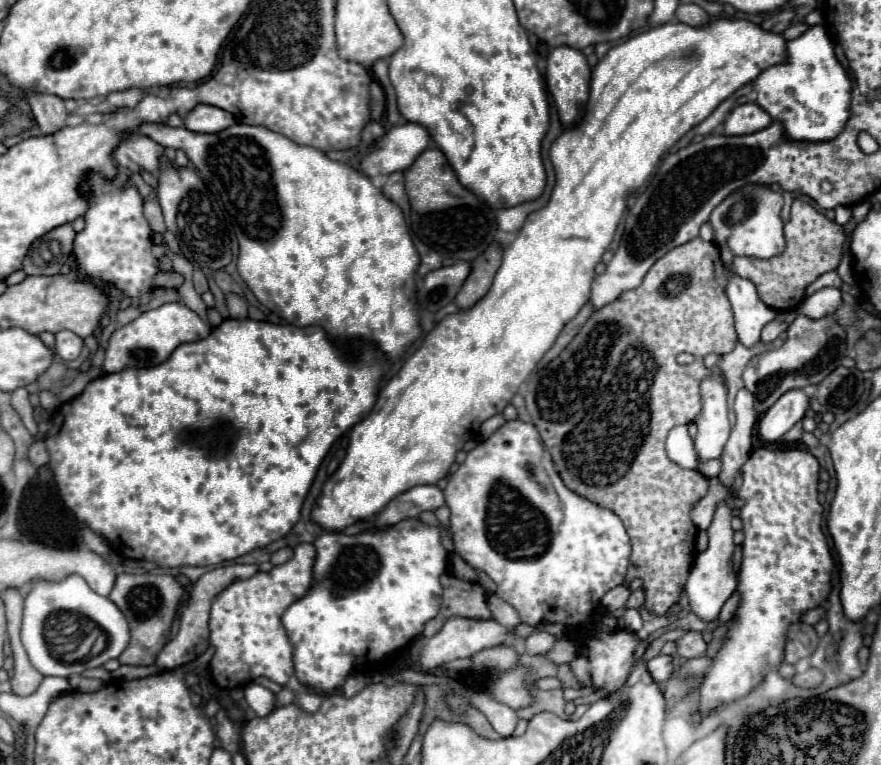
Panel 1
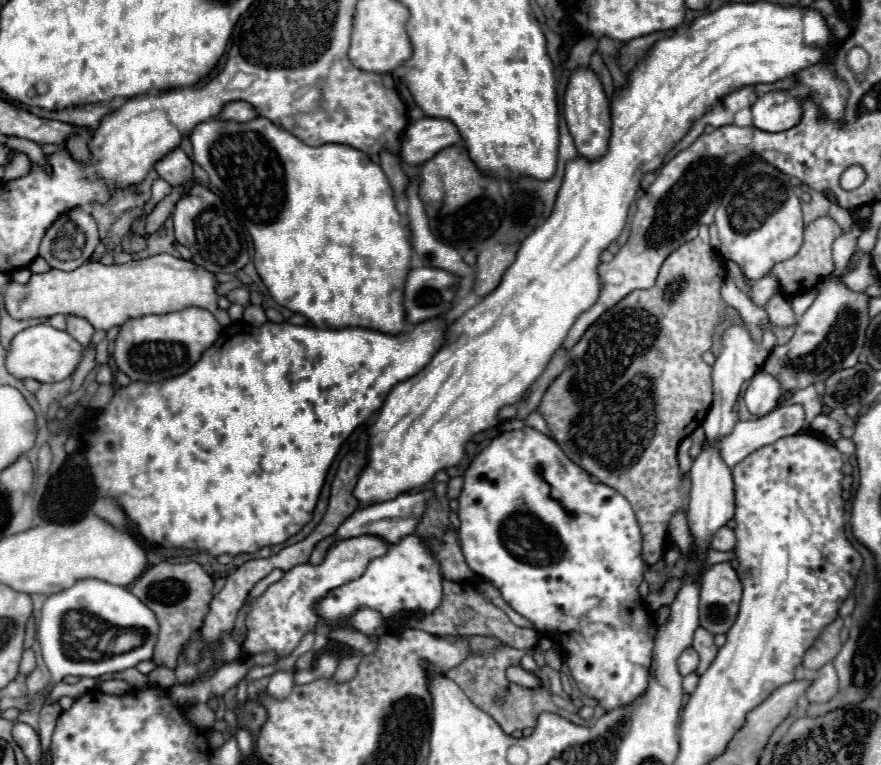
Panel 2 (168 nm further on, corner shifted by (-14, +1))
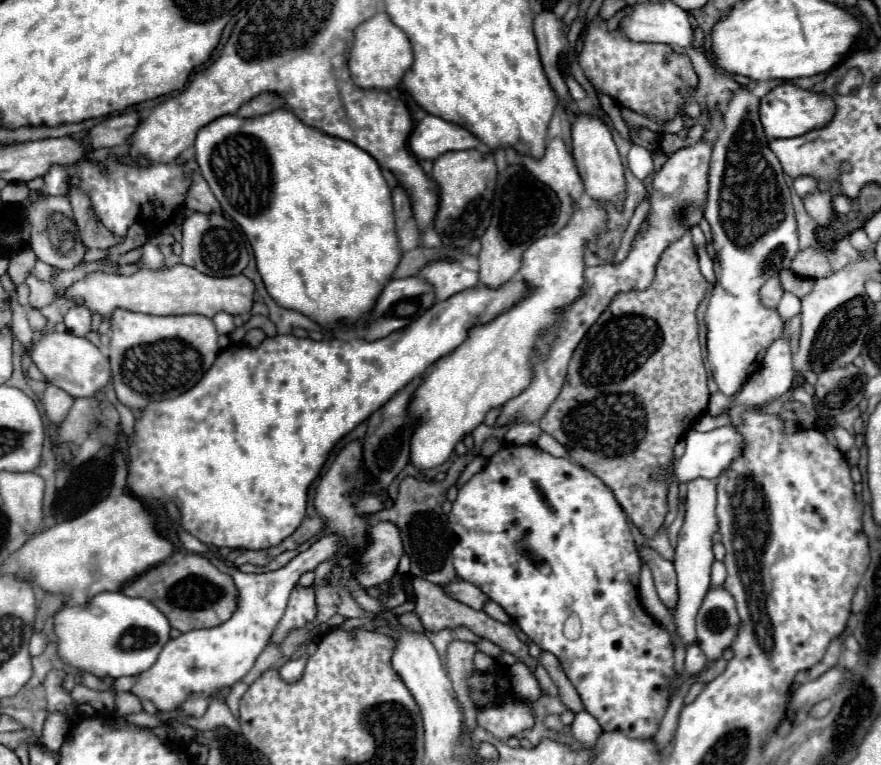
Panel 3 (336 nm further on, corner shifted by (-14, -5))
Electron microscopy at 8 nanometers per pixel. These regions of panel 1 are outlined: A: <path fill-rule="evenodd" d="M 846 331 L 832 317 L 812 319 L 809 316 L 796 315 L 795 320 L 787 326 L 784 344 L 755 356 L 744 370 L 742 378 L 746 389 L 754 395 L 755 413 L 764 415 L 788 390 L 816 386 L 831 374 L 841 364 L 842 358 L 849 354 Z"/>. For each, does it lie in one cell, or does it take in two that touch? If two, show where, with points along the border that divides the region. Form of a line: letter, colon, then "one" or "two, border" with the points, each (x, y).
A: one

